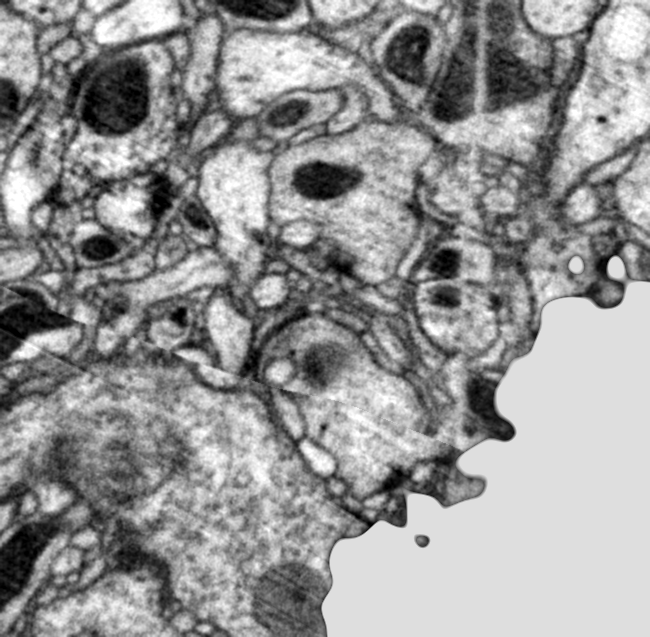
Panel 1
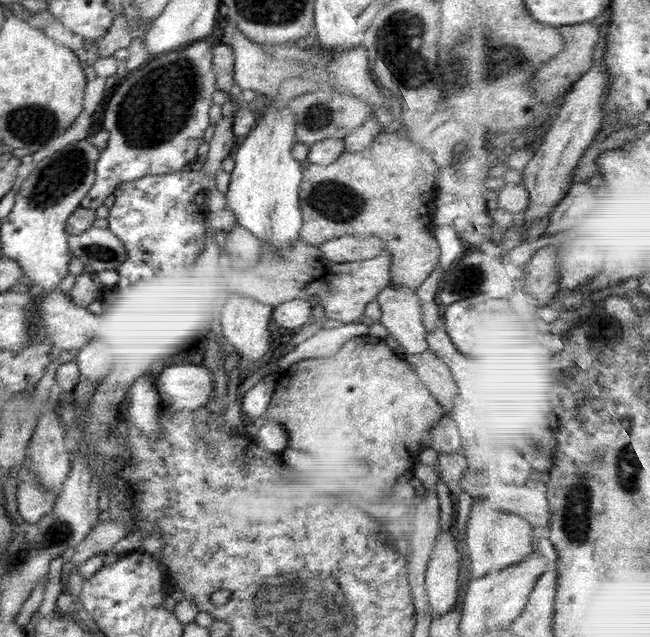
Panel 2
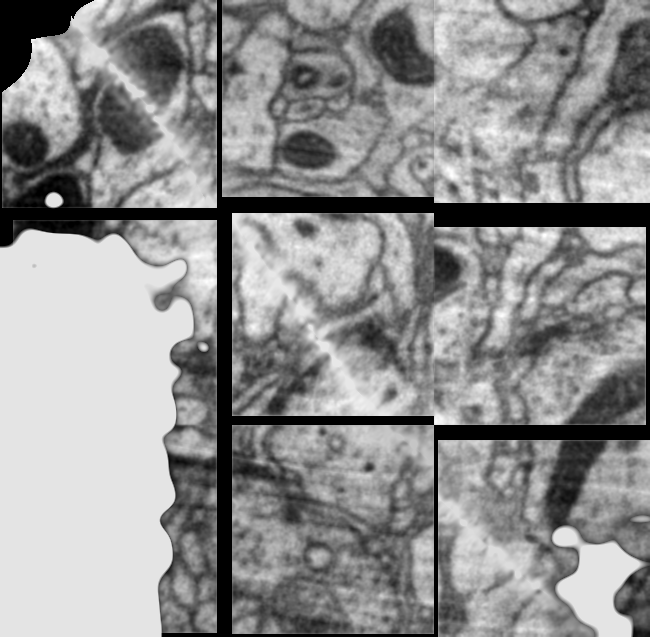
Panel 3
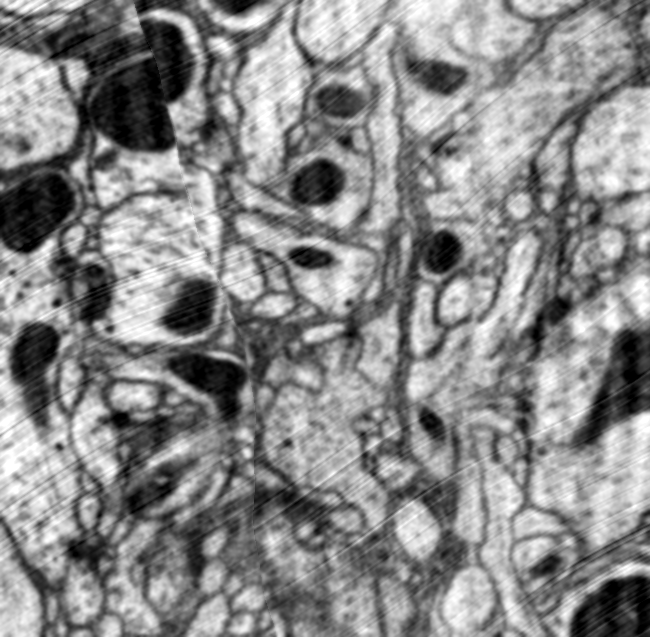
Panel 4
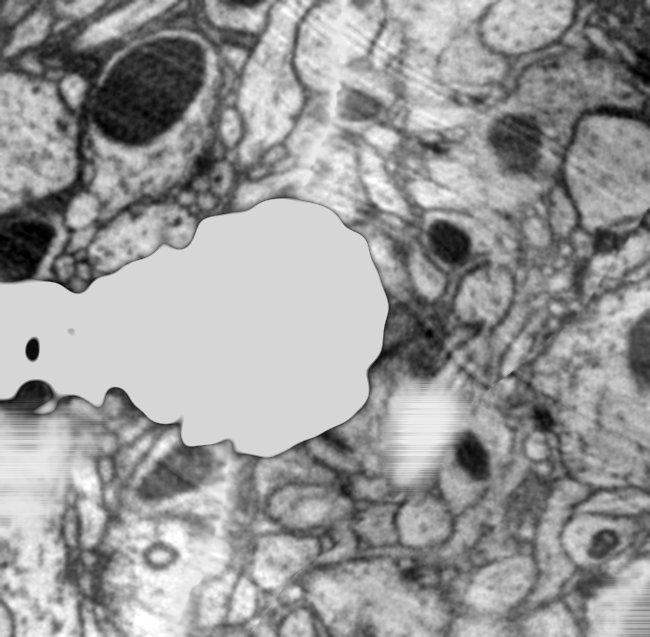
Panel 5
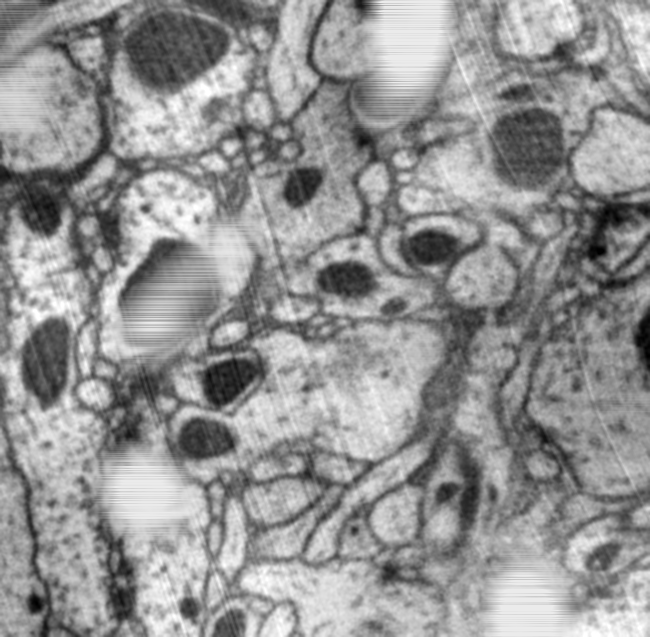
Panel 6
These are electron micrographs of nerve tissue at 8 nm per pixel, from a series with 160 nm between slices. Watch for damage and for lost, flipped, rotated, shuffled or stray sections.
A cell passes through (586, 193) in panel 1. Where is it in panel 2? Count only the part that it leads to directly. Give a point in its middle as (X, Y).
(576, 207)

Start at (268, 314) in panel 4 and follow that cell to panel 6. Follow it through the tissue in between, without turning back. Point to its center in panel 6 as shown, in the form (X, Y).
(230, 331)

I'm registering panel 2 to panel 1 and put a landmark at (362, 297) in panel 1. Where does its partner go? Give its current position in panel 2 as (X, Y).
(392, 316)

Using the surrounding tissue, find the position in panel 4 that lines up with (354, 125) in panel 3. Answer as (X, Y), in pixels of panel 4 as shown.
(370, 150)

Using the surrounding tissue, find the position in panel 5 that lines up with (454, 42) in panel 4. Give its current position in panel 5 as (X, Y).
(440, 69)

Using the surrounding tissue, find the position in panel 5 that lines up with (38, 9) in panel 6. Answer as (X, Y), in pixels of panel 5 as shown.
(29, 55)

